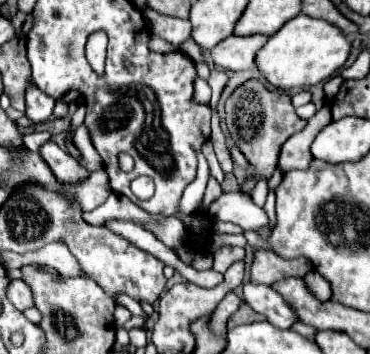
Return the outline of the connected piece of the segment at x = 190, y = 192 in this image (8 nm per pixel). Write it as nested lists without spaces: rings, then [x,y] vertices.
[[[198,153],[198,173],[196,173],[196,179],[184,189],[184,193],[180,197],[180,203],[178,203],[178,209],[180,209],[182,215],[188,215],[192,211],[196,211],[196,207],[200,205],[200,201],[204,197],[204,189],[206,189],[208,179],[210,179],[208,163],[202,157],[202,153]]]

